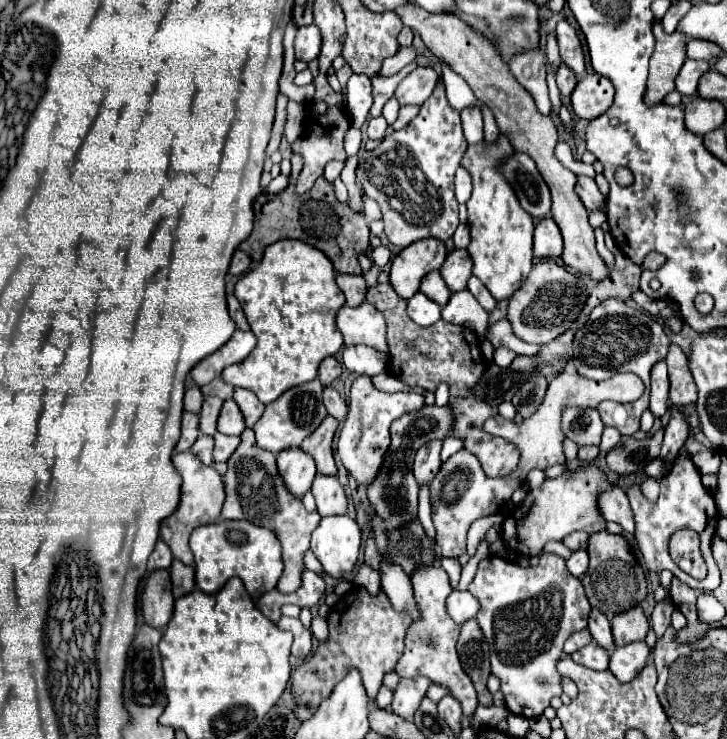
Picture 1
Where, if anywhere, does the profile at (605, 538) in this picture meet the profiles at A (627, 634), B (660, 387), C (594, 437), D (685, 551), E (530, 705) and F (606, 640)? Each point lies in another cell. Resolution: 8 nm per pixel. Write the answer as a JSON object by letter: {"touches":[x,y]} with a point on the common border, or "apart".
{"A":{"touches":[624,611]},"B":"apart","C":"apart","D":"apart","E":{"touches":[585,594]},"F":{"touches":[601,612]}}

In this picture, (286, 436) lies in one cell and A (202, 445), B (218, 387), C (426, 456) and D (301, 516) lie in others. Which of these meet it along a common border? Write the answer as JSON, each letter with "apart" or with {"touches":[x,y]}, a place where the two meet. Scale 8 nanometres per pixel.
{"A":"apart","B":"apart","C":"apart","D":{"touches":[259,444]}}

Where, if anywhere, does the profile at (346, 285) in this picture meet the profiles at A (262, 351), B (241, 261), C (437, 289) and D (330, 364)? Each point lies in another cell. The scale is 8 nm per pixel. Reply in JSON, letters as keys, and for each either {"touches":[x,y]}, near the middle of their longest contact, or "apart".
{"A":{"touches":[340,289]},"B":"apart","C":"apart","D":"apart"}

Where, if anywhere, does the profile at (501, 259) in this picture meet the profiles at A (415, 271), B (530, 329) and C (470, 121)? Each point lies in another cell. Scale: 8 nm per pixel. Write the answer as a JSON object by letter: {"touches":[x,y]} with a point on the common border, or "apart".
{"A":"apart","B":{"touches":[524,281]},"C":{"touches":[475,143]}}

